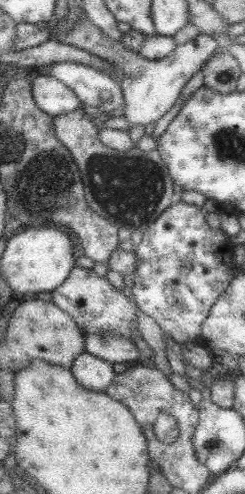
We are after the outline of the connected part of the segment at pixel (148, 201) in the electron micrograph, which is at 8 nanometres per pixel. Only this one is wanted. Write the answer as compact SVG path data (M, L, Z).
M82 107L55 118L54 133L77 162L85 186L88 206L118 228L126 227L131 232L141 231L143 233L164 212L164 209L172 204L174 181L169 175L167 164L156 149L142 151L139 148L131 148L118 152L107 147L100 140L100 129L95 126L93 119L85 113Z

